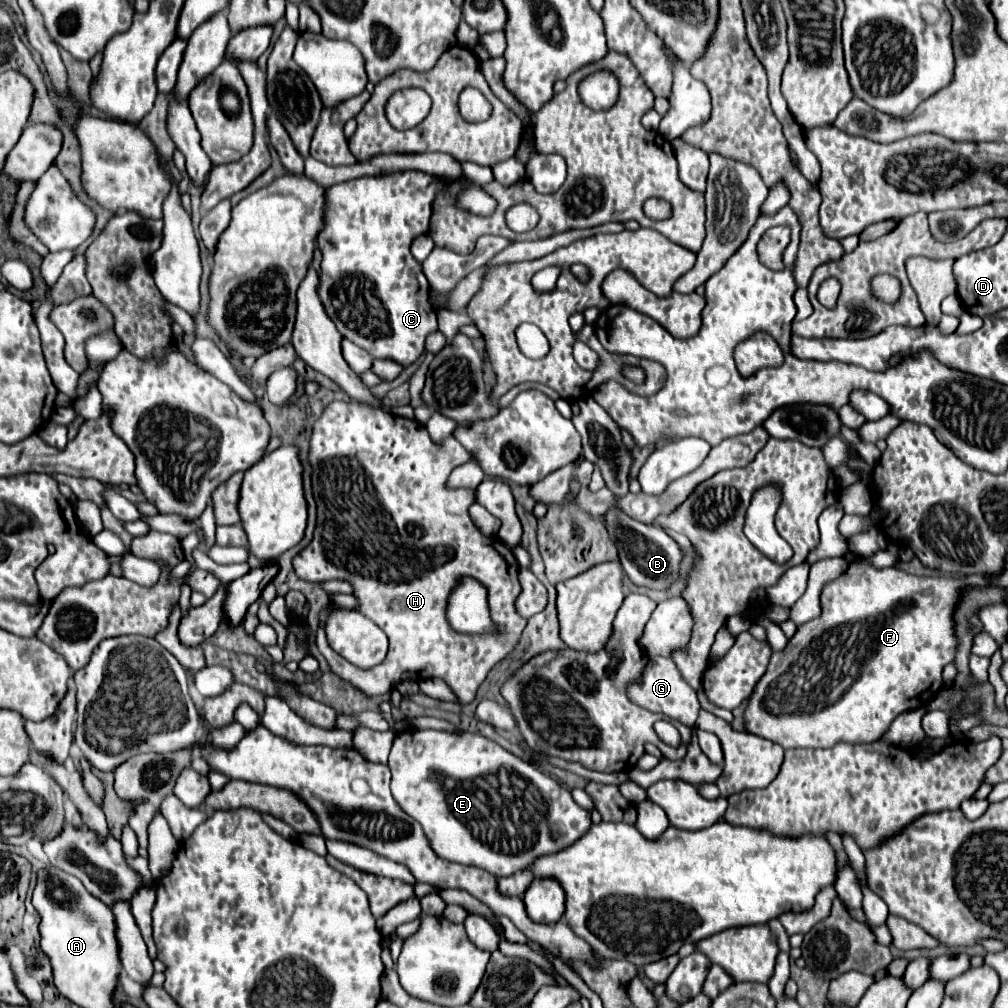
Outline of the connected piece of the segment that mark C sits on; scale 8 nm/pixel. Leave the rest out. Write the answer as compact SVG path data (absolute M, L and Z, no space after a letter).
M422 170L362 176L326 188L324 228L318 234L324 254L318 294L338 332L364 348L372 358L386 358L408 366L424 352L426 336L438 330L436 312L428 302L428 280L422 266L410 254L410 244L414 238L430 232L432 204L440 192L444 192L444 180Z

